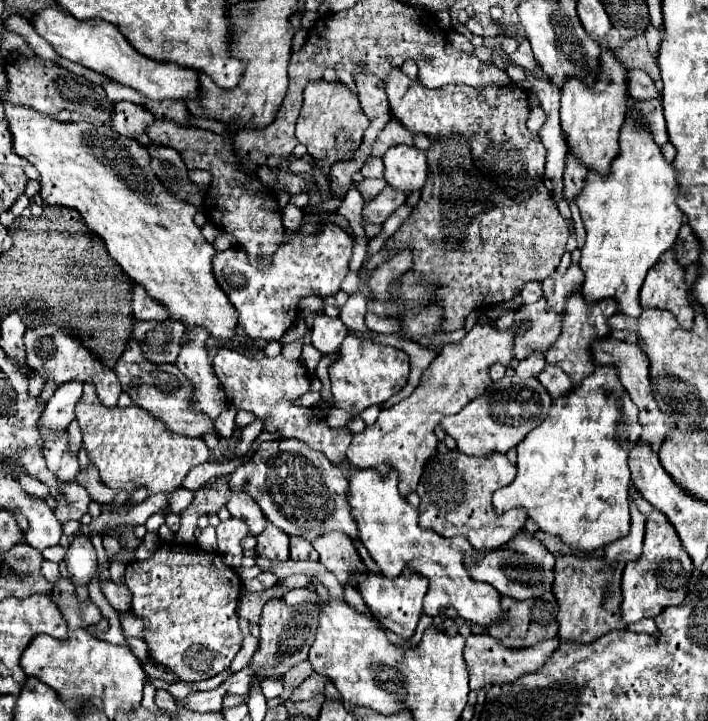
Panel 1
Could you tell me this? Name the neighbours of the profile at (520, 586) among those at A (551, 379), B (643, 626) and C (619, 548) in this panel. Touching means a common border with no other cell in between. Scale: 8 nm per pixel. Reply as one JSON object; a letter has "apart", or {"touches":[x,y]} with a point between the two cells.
{"A":"apart","B":"apart","C":"apart"}

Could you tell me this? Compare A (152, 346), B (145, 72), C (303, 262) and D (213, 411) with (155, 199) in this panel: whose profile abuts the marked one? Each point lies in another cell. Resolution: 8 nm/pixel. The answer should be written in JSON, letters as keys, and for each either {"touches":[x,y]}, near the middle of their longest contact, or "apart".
{"A":{"touches":[182,331]},"B":"apart","C":{"touches":[223,290]},"D":{"touches":[205,331]}}

